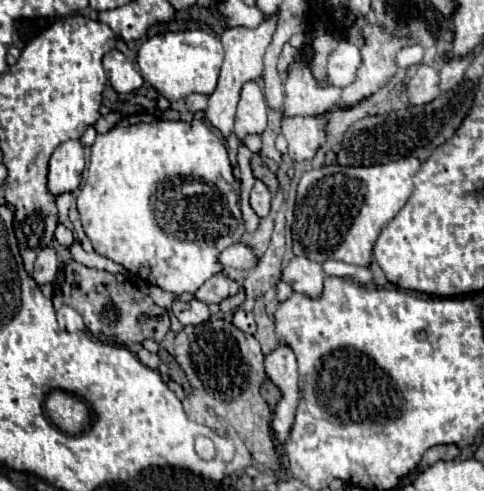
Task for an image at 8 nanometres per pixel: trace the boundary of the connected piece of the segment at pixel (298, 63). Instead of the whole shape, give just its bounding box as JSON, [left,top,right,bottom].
[284,57,340,115]

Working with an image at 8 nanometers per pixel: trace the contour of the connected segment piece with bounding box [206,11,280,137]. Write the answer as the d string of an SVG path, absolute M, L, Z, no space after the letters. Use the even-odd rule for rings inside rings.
M278 13L268 15L256 29L246 29L246 27L228 27L224 29L224 33L220 35L226 57L224 57L224 65L220 71L220 79L218 79L218 87L216 91L210 95L208 99L208 109L206 109L206 119L218 127L222 131L224 137L230 135L232 125L234 125L234 115L236 115L236 105L240 101L240 91L248 81L256 81L262 75L264 69L264 53L266 47L270 45L274 31L276 31L276 23L278 23Z

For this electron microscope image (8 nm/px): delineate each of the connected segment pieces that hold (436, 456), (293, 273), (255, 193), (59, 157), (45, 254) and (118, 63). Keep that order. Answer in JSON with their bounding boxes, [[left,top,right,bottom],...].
[[420,445,460,469],[282,257,326,299],[250,181,272,217],[48,139,84,195],[34,247,58,285],[104,49,144,95]]

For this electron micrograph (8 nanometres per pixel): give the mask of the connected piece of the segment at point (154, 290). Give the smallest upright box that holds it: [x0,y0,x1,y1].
[150,285,176,309]

